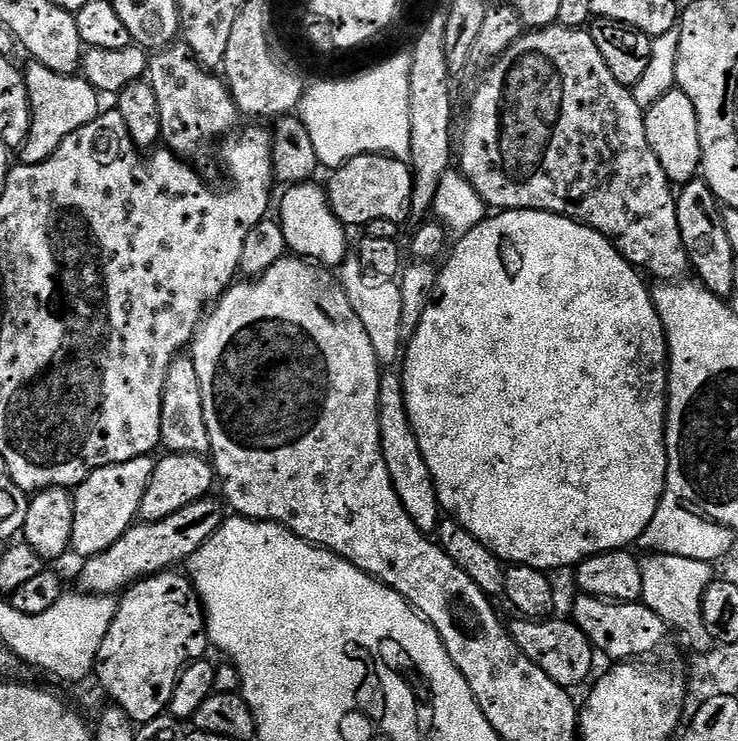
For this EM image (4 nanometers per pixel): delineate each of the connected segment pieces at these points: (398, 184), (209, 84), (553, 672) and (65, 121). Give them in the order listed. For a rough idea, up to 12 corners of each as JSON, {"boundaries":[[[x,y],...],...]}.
{"boundaries":[[[362,154],[326,183],[341,224],[407,225],[412,170]],[[183,42],[153,51],[163,147],[204,170],[242,120]],[[511,621],[518,650],[558,686],[589,683],[594,649],[575,622]],[[23,69],[32,111],[22,164],[50,158],[100,116],[83,75]]]}

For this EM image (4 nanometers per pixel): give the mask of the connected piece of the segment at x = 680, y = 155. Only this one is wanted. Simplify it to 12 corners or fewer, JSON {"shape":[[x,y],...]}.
{"shape":[[668,92],[646,109],[646,142],[673,185],[702,168],[698,114]]}

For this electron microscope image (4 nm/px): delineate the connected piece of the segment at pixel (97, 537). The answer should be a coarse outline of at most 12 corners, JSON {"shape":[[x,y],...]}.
{"shape":[[156,460],[94,470],[74,489],[71,551],[110,550],[137,523]]}

